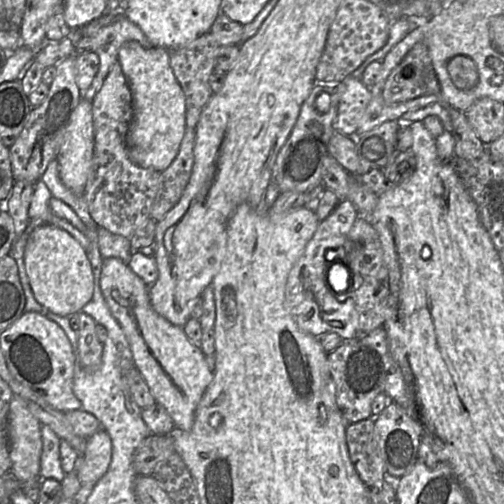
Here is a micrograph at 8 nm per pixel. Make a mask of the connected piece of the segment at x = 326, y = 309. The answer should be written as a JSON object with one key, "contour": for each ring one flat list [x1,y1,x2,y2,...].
{"contour":[[340,200,332,213,322,220,307,243,302,255,291,269,286,283,286,305,298,327,317,338,335,333,343,340,358,340,361,332,358,328,358,313,353,297,333,292,329,284,330,263,325,254,329,251,346,254,343,248,348,233,359,213,348,200]]}

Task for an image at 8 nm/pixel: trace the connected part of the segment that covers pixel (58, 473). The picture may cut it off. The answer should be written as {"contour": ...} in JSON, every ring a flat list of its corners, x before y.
{"contour":[[45,425,41,427,41,436,43,447,40,458,39,479,52,478,61,483,66,476,60,463,61,439,50,427]]}

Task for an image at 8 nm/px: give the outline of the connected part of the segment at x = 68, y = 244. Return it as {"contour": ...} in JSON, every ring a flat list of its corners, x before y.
{"contour":[[51,224,35,227,30,233,25,247,25,267,37,302,54,314,70,317,81,312,94,294,94,275,86,250,65,230]]}

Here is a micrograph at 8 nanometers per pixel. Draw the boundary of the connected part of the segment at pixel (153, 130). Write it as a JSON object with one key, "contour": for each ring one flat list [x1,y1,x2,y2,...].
{"contour":[[130,40,120,47,118,61,132,93,133,118,126,138,129,157,140,167,162,172,178,154,186,129,185,95,170,65,169,51,144,48]]}

